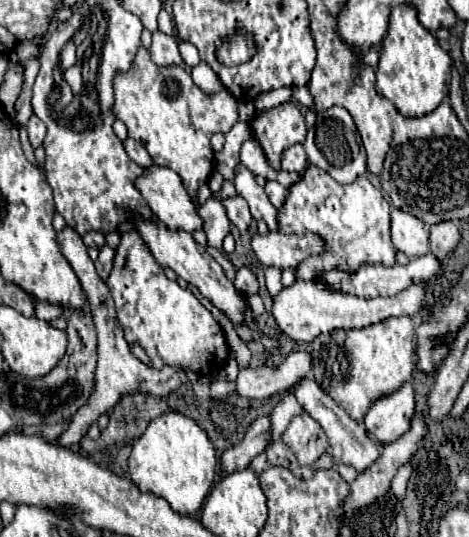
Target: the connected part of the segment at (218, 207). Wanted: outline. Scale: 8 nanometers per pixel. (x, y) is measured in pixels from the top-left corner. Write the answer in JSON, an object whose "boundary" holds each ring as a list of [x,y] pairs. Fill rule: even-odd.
{"boundary":[[[212,195],[198,213],[204,219],[204,231],[208,235],[208,245],[214,249],[222,249],[222,239],[230,233],[230,219],[226,215],[226,207],[222,205],[222,199]]]}

